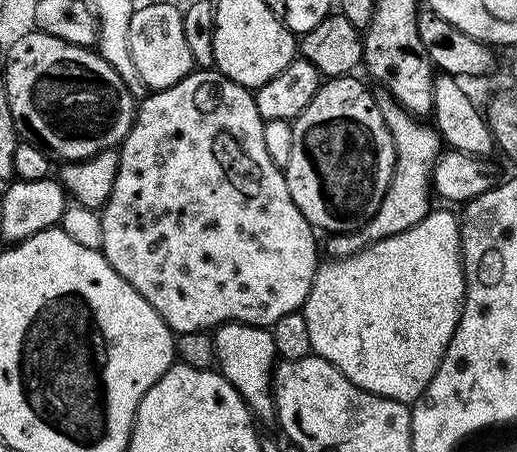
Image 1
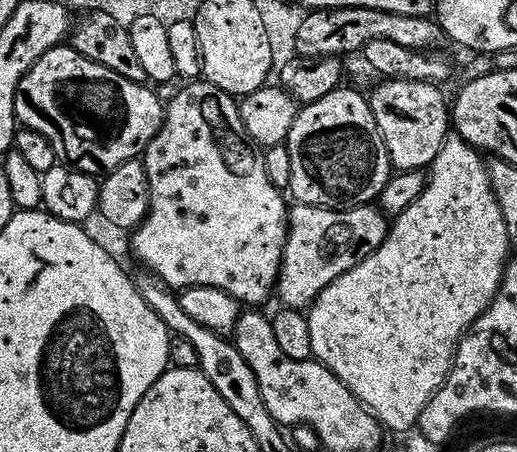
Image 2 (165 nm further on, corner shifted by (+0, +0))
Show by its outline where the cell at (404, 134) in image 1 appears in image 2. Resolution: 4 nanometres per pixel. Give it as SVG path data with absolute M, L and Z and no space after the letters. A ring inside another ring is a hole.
M293 203L288 209L288 237L274 289L275 295L280 295L279 303L285 308L307 309L317 294L334 282L334 278L346 274L346 270L374 254L374 250L382 246L389 227L389 217L372 204L359 204L357 208L319 208L313 204Z

